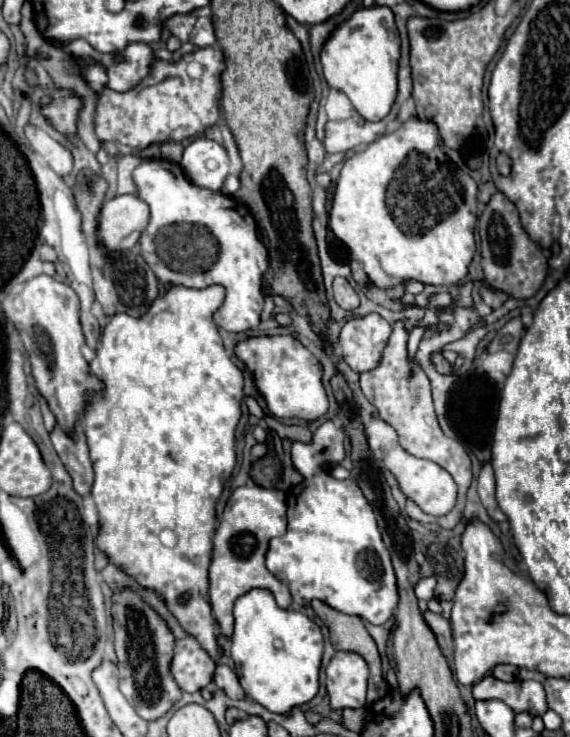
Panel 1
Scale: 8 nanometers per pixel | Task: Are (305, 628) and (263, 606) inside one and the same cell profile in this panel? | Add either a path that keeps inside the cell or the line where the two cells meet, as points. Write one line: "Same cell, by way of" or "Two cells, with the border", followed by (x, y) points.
Same cell, by way of (296, 630)

